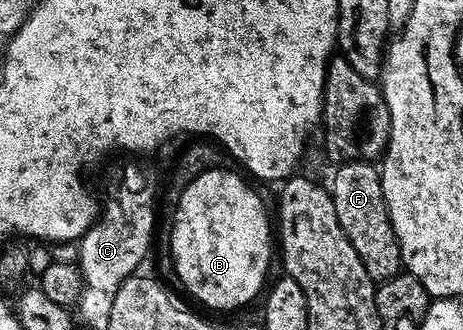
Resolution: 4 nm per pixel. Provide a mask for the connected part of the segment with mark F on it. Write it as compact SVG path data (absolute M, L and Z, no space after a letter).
M351 160L339 165L335 171L332 184L330 183L334 214L338 214L338 222L350 246L354 246L358 258L362 258L362 266L366 266L366 274L370 274L374 282L397 276L402 270L400 247L382 194L384 182L379 167L366 160Z

